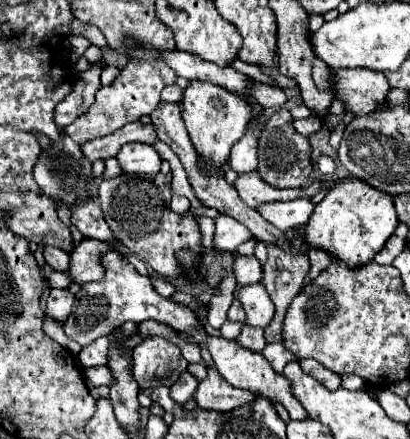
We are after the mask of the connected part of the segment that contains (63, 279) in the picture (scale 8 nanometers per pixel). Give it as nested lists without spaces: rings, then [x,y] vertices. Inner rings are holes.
[[[68,271],[66,273],[50,273],[48,275],[48,283],[50,283],[50,287],[64,289],[64,287],[70,285],[70,275],[68,275]]]

